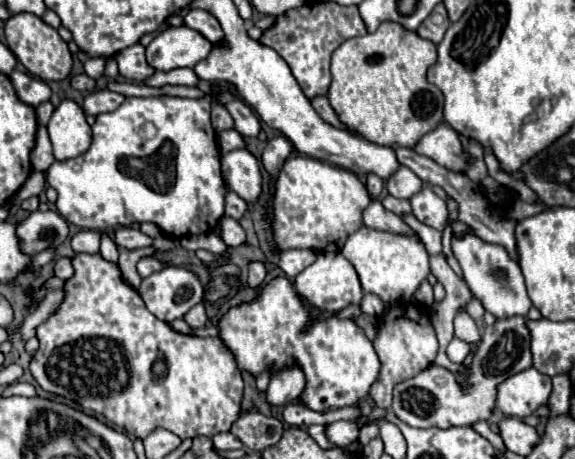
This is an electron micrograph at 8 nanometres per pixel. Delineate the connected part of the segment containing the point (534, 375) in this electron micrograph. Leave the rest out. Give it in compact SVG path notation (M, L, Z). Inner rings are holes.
M524 369L498 385L496 405L508 417L524 419L536 411L538 405L546 405L552 391L550 377L542 375L538 369Z

